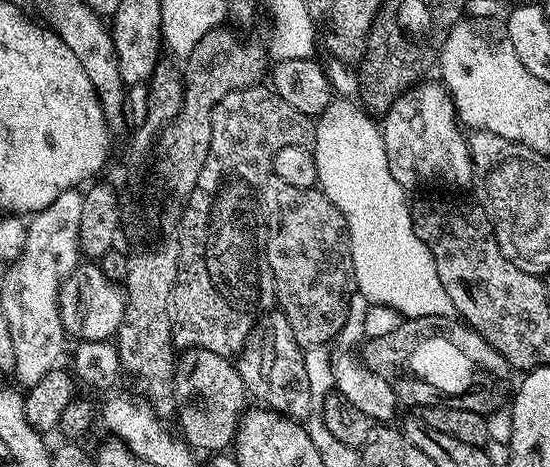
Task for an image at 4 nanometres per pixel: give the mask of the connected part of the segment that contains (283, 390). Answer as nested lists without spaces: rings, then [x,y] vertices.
[[[270,313],[261,320],[256,334],[252,341],[247,342],[236,366],[247,392],[253,398],[255,395],[261,406],[295,421],[311,418],[310,406],[316,395],[310,390],[308,369],[304,365],[304,349],[296,341],[296,337],[292,337],[292,325],[288,325],[286,315]]]

